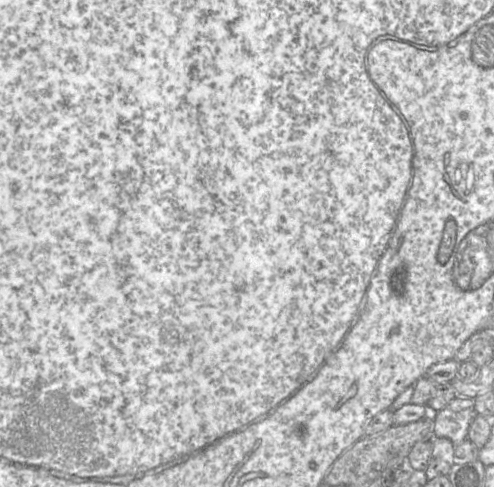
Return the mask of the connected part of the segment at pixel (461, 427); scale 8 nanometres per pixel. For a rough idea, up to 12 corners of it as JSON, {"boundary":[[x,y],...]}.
{"boundary":[[455,397],[431,414],[432,434],[454,445],[468,439],[474,400]]}

